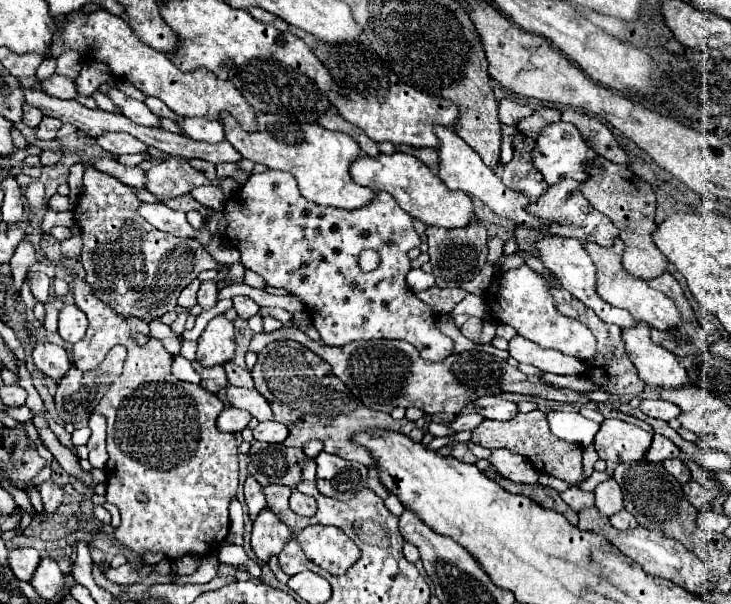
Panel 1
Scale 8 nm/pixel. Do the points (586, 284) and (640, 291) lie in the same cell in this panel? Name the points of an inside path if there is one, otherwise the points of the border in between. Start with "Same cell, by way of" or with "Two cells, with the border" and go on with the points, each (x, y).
Two cells, with the border (584, 245), (586, 252), (588, 252), (590, 258), (592, 258), (597, 266), (597, 291), (600, 298), (616, 308), (627, 310), (639, 323)

